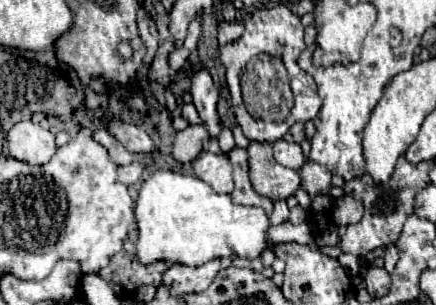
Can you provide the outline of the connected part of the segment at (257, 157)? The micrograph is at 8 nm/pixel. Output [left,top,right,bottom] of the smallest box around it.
[248,142,300,200]

